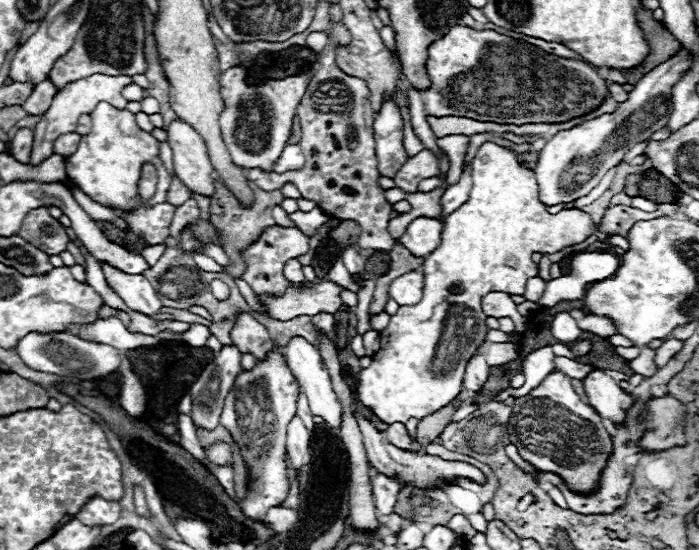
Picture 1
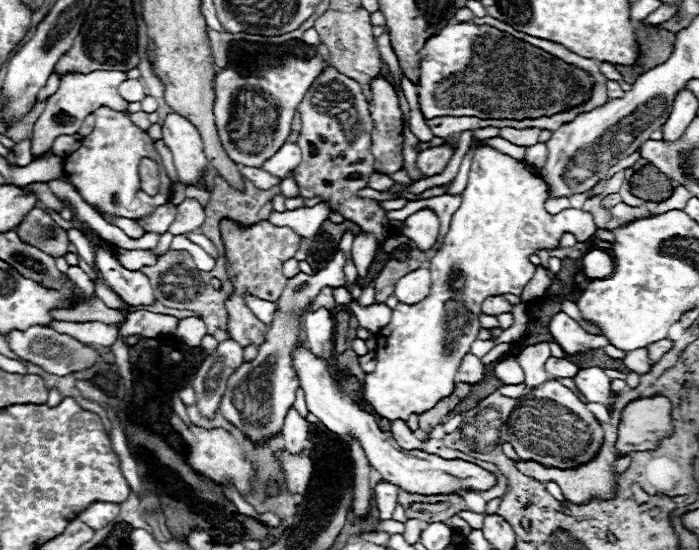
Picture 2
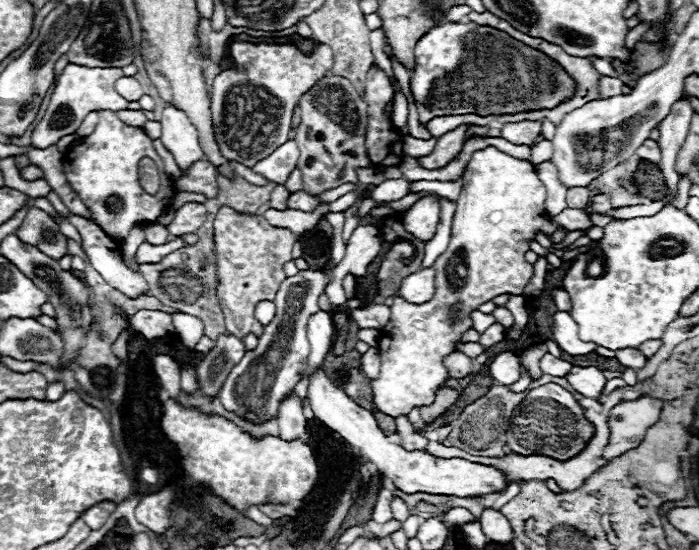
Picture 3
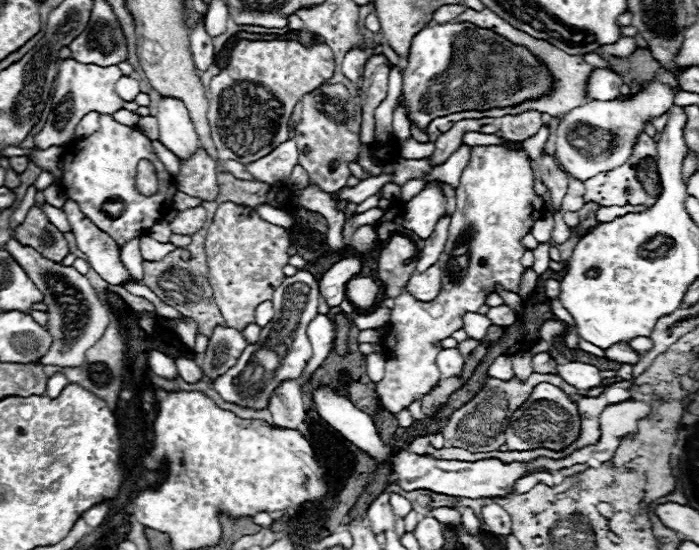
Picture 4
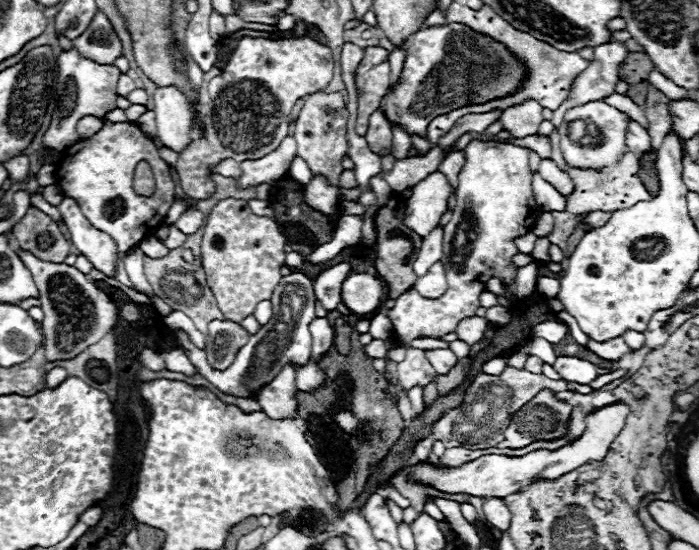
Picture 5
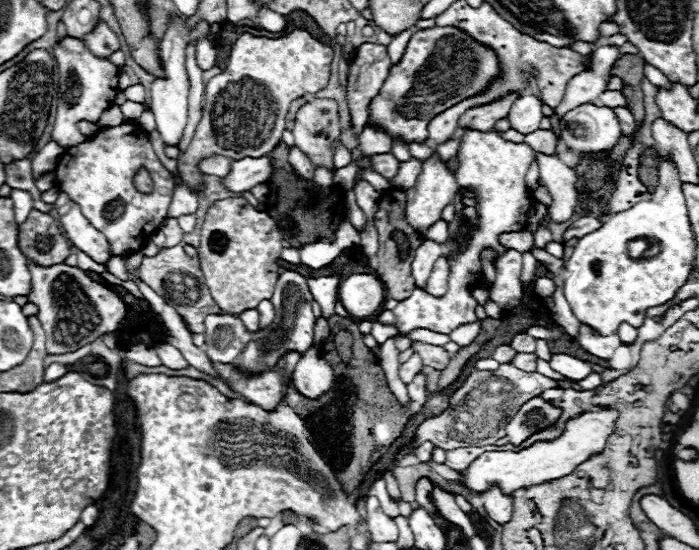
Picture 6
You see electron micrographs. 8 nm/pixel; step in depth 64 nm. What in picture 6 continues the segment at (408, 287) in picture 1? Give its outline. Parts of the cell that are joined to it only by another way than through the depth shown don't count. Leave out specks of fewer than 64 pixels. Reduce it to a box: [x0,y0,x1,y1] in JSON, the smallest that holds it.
[424,256,450,296]

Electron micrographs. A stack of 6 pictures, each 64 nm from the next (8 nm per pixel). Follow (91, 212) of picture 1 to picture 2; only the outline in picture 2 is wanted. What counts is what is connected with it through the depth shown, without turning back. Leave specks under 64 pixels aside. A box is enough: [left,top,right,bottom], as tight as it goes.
[104,216,144,238]

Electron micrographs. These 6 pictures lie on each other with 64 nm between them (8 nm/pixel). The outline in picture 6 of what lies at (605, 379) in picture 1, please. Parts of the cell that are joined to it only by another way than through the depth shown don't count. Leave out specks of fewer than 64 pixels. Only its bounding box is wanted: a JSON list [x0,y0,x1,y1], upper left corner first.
[550,354,592,380]

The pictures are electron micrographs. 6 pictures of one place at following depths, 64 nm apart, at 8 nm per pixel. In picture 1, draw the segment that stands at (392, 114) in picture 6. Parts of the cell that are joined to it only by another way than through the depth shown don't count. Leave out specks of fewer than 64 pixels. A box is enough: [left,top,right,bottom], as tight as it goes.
[424,26,608,124]

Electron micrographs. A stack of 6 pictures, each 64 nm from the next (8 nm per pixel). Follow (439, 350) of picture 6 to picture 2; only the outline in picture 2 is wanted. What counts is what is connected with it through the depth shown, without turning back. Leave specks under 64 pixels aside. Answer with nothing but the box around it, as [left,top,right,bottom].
[456,354,486,386]

